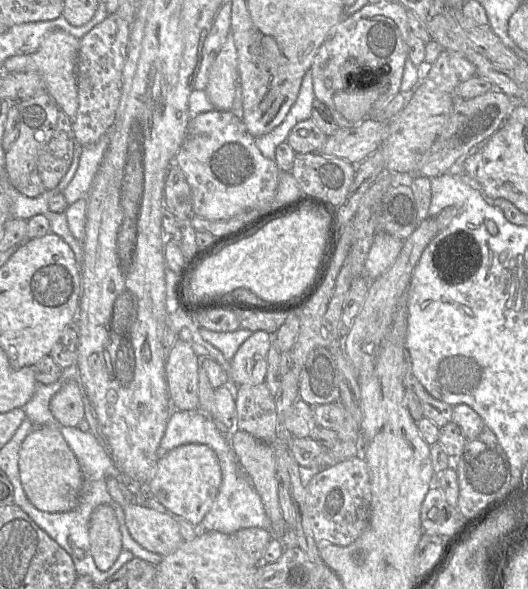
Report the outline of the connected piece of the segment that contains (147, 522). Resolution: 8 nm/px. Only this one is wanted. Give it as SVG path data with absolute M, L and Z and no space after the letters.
M114 477L106 478L106 487L113 501L122 507L125 524L140 546L164 557L184 542L178 522L172 516L127 501L120 490L120 483Z

